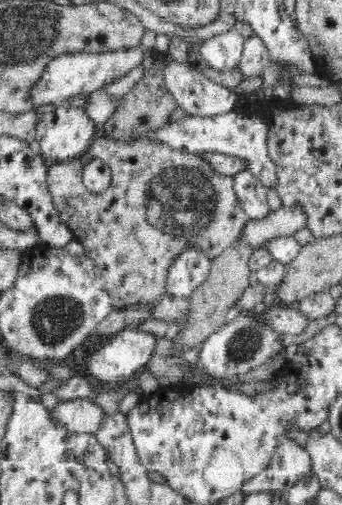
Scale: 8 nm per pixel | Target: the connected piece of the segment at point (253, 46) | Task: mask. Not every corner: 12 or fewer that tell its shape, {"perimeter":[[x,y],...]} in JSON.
{"perimeter":[[257,33],[244,41],[239,69],[245,78],[269,67],[269,47]]}

